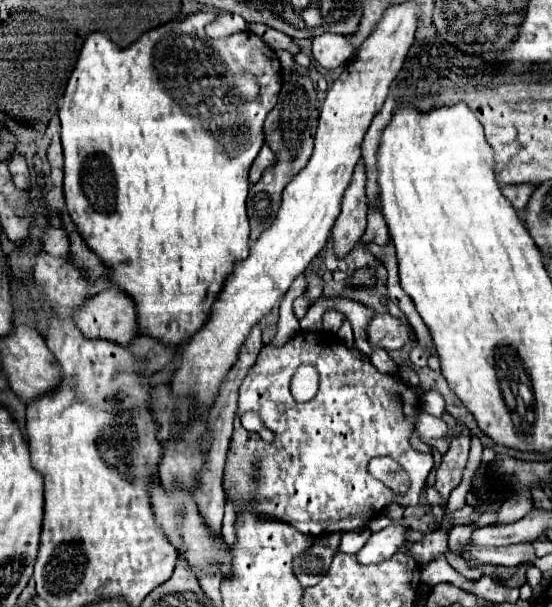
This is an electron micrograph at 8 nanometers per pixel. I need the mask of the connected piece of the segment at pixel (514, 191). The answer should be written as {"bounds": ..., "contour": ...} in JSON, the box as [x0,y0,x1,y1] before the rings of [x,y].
{"bounds":[502,184,536,210],"contour":[[[514,184],[514,186],[504,186],[504,188],[502,188],[504,196],[512,202],[512,206],[514,206],[516,210],[526,208],[526,204],[530,202],[530,196],[532,196],[534,190],[536,190],[534,184]]]}

